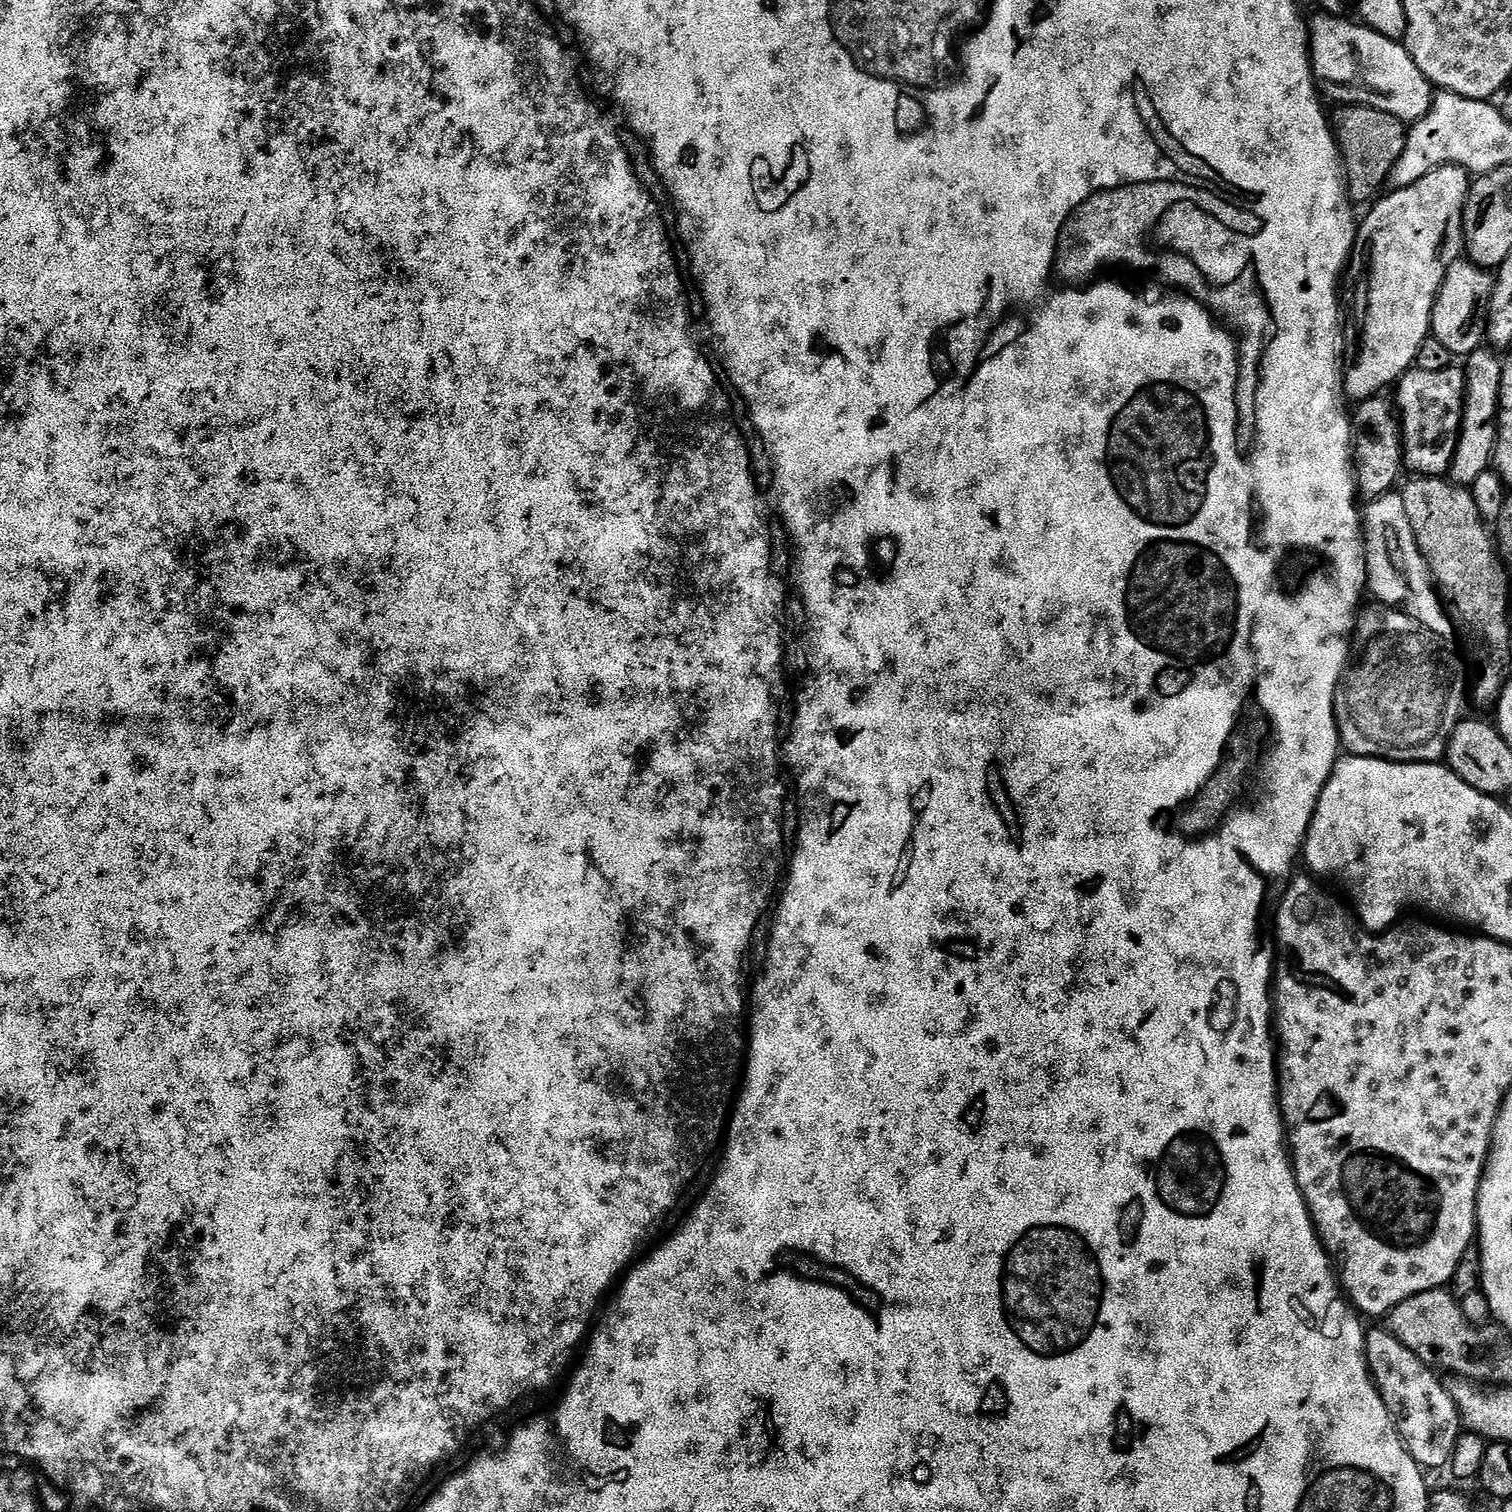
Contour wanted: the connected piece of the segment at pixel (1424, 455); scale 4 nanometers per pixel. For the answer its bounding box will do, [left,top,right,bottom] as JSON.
[1394,367,1464,477]

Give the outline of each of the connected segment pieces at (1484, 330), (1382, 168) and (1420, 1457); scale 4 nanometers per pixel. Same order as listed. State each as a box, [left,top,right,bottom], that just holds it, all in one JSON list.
[[1430,258,1495,358],[1330,104,1408,206],[1364,1327,1462,1469]]

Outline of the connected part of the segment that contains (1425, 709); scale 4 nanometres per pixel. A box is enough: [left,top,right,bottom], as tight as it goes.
[1336,602,1466,764]

